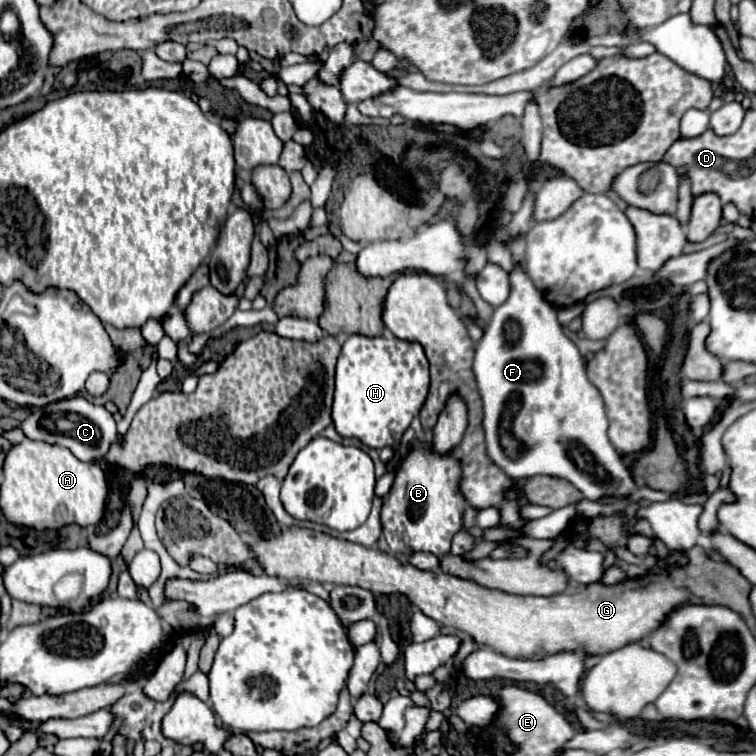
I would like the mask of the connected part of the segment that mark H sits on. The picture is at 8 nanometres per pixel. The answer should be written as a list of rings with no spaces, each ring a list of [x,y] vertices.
[[[361,336],[345,340],[337,360],[333,426],[343,438],[359,438],[369,448],[385,448],[399,442],[411,420],[419,414],[429,388],[429,362],[419,342],[395,336]]]

